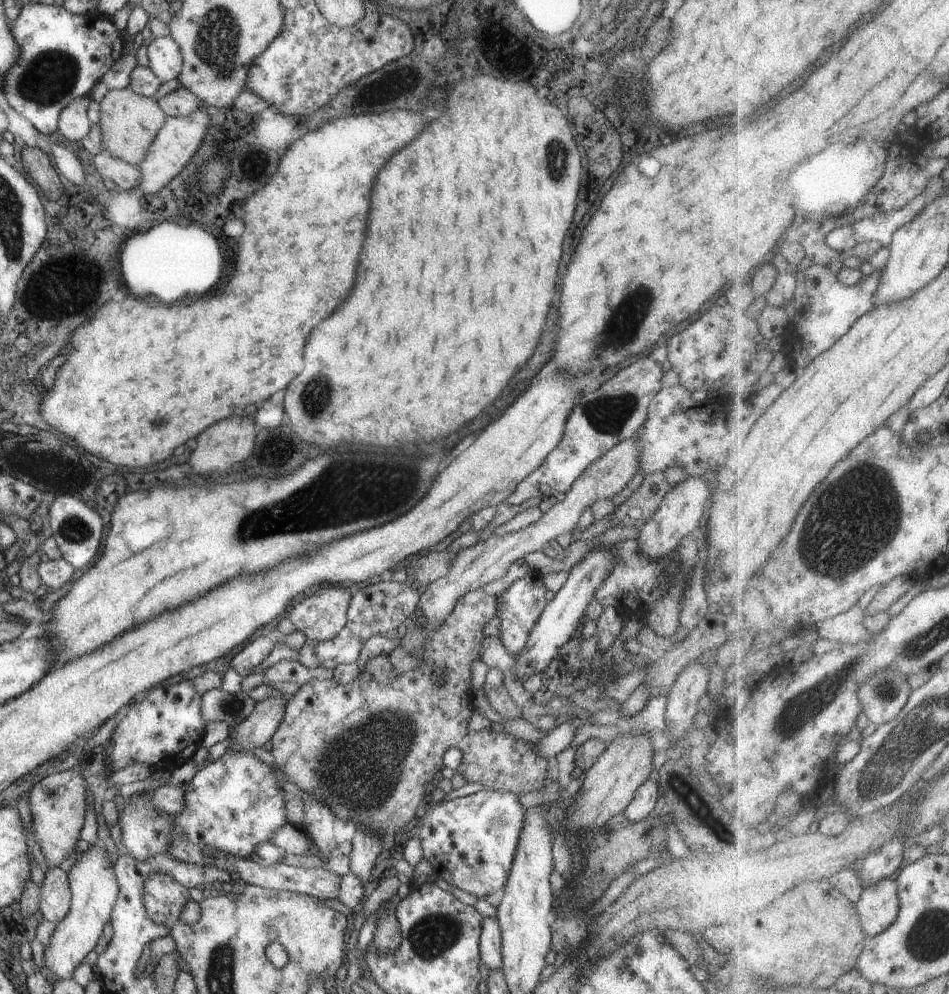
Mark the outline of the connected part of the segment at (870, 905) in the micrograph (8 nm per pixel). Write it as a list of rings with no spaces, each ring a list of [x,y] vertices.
[[[888,877],[866,887],[858,904],[866,934],[878,936],[901,916],[901,886],[898,878]]]

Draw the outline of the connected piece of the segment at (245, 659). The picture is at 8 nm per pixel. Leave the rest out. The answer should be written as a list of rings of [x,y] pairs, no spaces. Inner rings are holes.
[[[261,637],[247,642],[246,646],[232,658],[231,666],[240,674],[248,676],[270,655],[275,646],[272,637]]]

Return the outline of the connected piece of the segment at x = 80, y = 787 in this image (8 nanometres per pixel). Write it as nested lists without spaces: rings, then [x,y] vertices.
[[[68,770],[45,776],[29,793],[35,840],[41,848],[48,868],[59,867],[62,860],[73,855],[76,850],[76,842],[80,840],[86,816],[86,797],[84,795],[86,789],[83,781],[84,778],[76,770]]]

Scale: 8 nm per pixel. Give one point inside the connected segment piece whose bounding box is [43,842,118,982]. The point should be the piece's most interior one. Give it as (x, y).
(93, 886)

